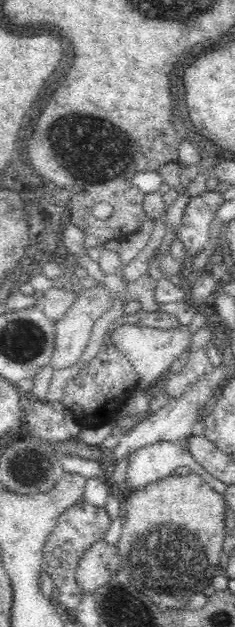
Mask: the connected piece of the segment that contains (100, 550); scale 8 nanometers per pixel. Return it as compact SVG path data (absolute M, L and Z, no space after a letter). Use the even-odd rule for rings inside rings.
M98 540L96 543L93 543L80 558L76 568L76 581L78 585L84 589L84 592L90 591L93 593L96 587L104 585L118 569L121 569L120 563L121 557L119 556L116 546L110 546L110 544L106 544L104 540Z

